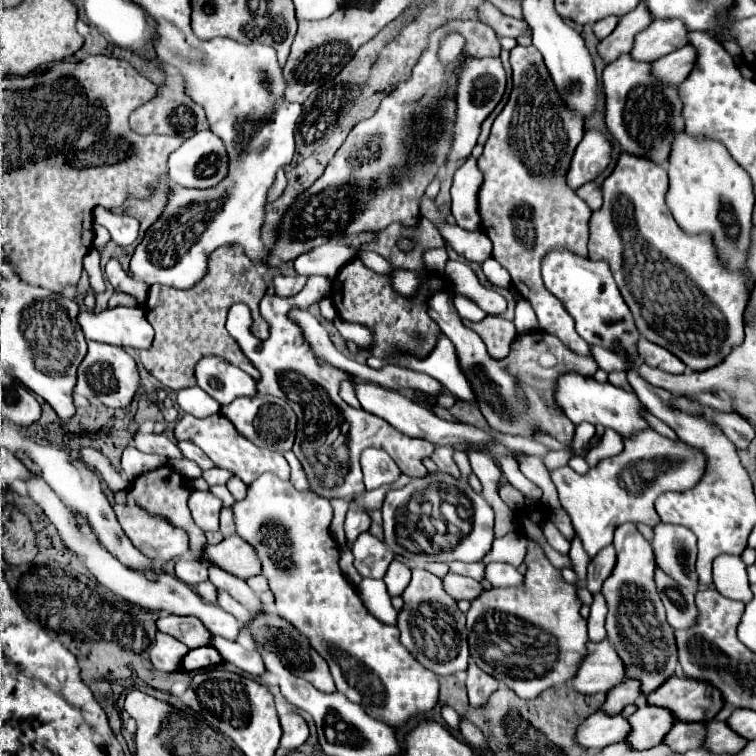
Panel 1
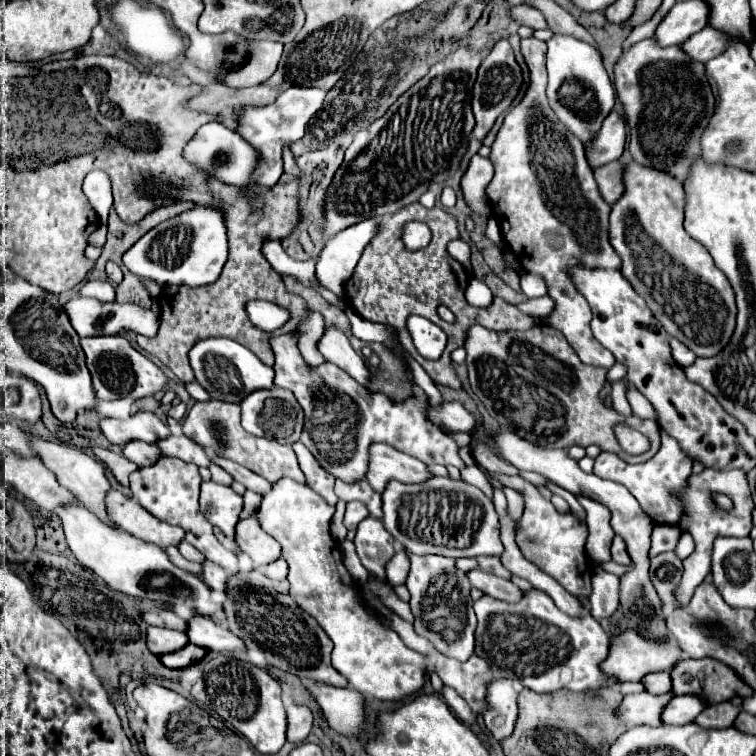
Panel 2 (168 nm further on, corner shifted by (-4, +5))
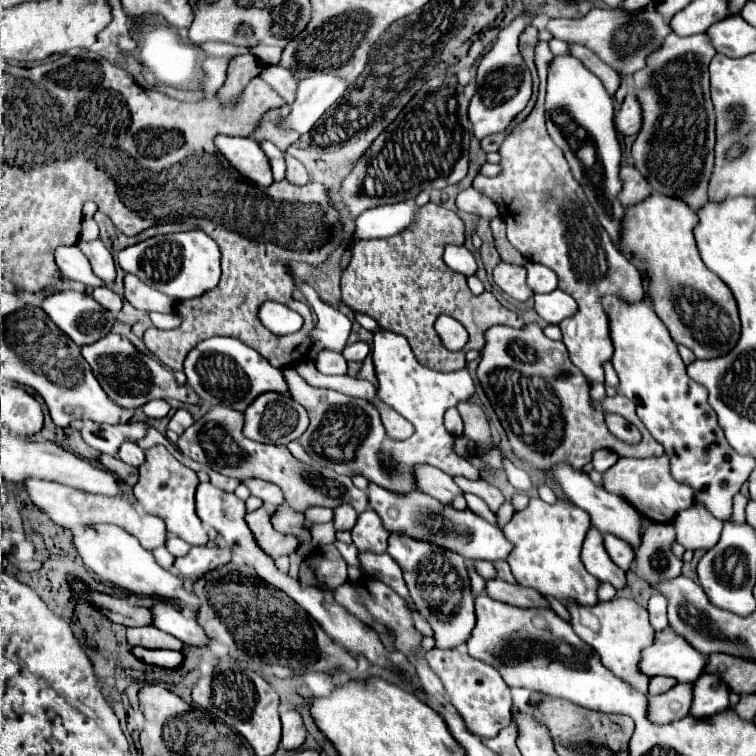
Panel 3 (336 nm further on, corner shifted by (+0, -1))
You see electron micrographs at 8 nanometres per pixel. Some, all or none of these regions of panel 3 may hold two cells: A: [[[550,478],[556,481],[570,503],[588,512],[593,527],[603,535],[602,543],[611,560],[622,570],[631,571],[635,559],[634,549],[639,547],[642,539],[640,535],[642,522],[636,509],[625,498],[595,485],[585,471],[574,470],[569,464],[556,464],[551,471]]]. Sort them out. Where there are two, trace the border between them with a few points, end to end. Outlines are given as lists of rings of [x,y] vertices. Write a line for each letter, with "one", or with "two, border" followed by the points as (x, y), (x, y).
A: two, border (602, 533), (614, 533), (634, 548)

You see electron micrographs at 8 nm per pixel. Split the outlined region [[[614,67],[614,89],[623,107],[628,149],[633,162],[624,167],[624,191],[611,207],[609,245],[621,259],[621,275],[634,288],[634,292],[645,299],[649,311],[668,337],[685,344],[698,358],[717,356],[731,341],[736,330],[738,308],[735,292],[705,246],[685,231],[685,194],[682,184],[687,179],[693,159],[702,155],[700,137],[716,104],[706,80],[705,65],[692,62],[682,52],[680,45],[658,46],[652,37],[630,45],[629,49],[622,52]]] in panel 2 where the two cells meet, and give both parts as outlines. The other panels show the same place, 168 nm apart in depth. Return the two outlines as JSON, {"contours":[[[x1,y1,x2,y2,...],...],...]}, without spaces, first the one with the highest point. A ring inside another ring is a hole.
{"contours":[[[652,37,630,45,614,67,614,89,623,107,633,161,669,172,682,183,687,179,693,159,702,155,700,137,716,104,706,80,705,65,692,62,680,45,658,46]],[[635,161,624,167,622,181,624,191,612,204,608,229,609,245,622,262,621,275,634,288,634,292,645,299,649,311,668,337,685,344,698,358,717,356,731,341,736,330,736,297,729,279,717,268,709,251,685,231,683,184,669,172,657,171]]]}

